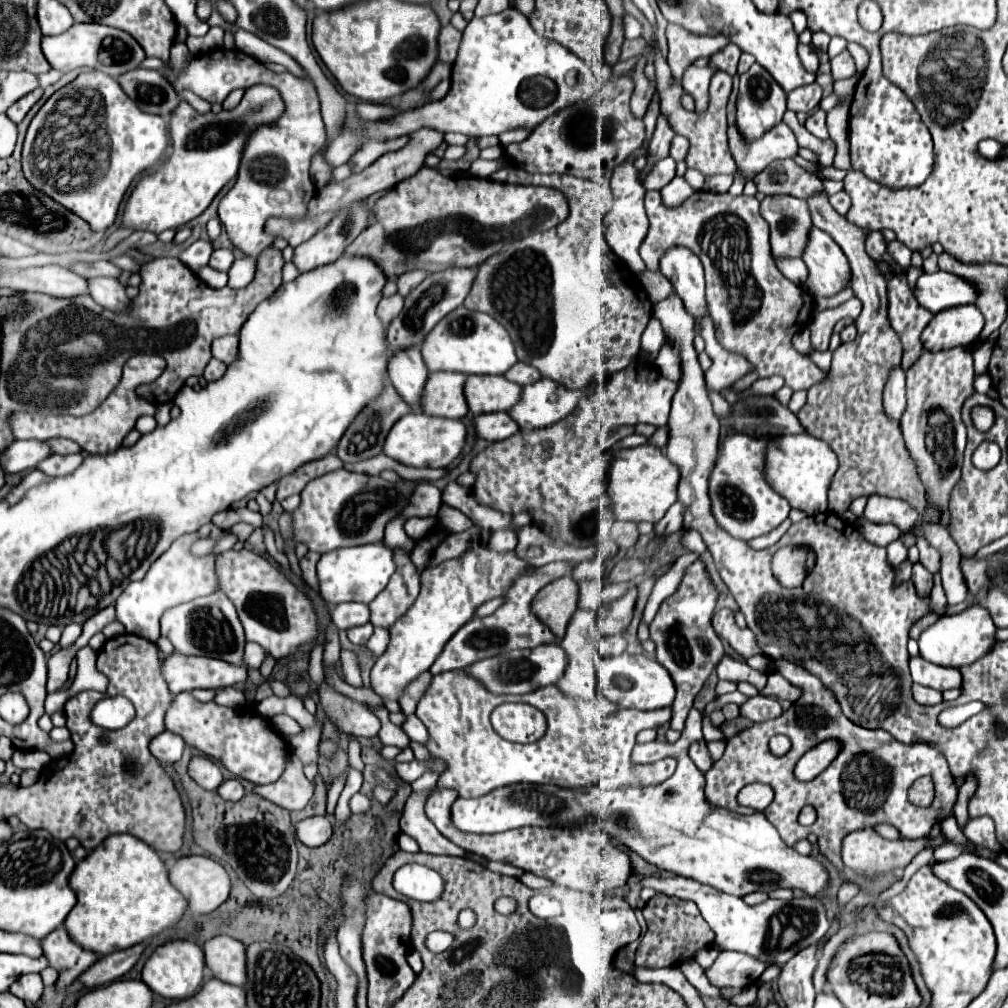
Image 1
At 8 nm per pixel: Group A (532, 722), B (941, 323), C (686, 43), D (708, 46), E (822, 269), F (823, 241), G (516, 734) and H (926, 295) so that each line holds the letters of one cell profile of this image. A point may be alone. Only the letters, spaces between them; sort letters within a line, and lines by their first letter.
A G
B
C D
E F
H

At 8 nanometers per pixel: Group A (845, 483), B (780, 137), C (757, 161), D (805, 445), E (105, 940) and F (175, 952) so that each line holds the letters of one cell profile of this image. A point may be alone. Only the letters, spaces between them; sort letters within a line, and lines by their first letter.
A
B C
D
E
F

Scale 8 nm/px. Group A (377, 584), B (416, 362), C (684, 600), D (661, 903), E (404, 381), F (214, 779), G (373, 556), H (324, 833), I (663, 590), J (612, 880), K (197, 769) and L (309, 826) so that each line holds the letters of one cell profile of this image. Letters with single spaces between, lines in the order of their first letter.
A G
B E
C
D
F K
H L
I
J

